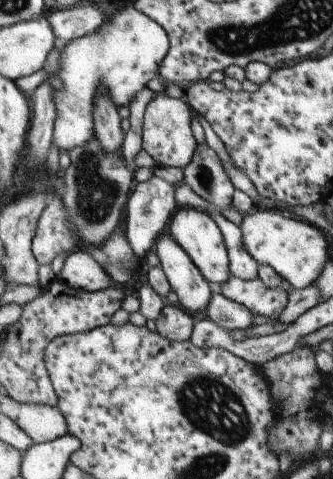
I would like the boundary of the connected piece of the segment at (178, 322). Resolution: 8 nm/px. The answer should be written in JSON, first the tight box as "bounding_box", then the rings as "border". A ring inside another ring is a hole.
{"bounding_box":[155,303,196,341],"border":[[[171,303],[166,304],[161,317],[155,321],[157,332],[170,341],[190,340],[196,324],[190,311],[179,304]]]}

